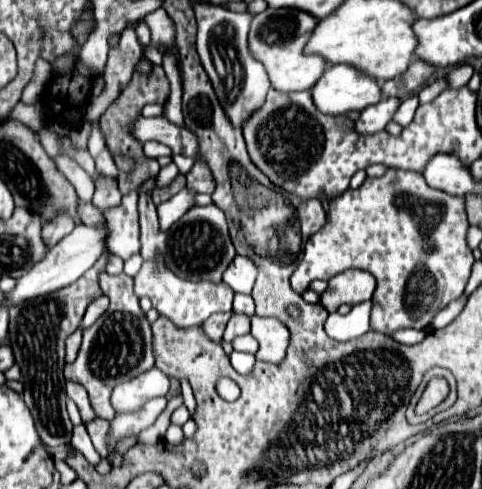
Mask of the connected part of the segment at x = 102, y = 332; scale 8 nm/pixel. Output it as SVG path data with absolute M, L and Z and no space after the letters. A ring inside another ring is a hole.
M103 271L99 273L99 287L111 299L111 305L91 327L83 331L83 343L75 363L65 365L65 379L81 383L89 393L95 415L111 421L115 417L109 401L111 389L151 369L155 365L155 359L151 347L141 347L141 307L133 291L133 277L125 273L109 275Z

